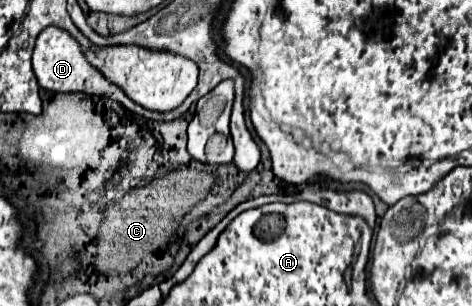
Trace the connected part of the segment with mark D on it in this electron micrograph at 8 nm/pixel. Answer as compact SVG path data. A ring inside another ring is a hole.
M49 26L39 34L35 50L33 50L33 72L37 76L39 86L49 92L83 92L89 96L101 96L101 98L109 98L115 102L127 98L117 86L107 82L103 78L103 74L97 72L85 60L81 46L75 42L75 38L71 38L69 32L57 28L57 26Z

